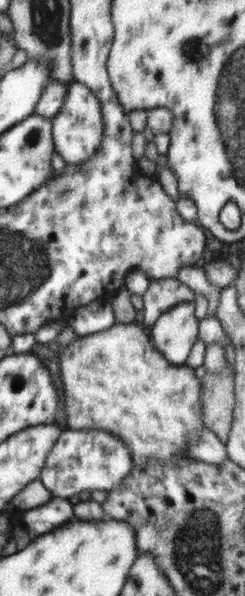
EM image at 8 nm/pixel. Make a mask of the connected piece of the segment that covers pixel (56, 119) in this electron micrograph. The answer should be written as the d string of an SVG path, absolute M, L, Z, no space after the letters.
M72 81L62 86L65 93L60 111L50 119L51 135L54 137L55 152L66 164L80 164L90 158L103 138L103 116L96 97L79 81Z

